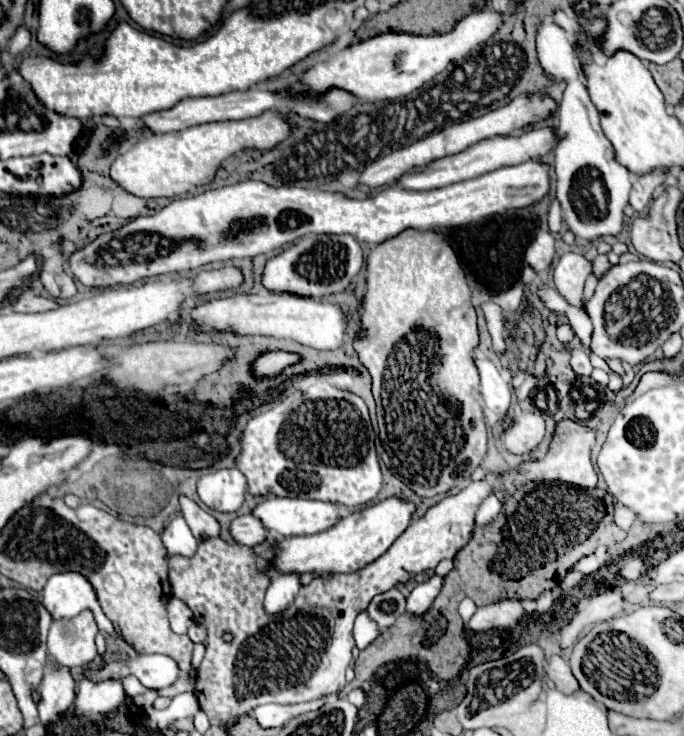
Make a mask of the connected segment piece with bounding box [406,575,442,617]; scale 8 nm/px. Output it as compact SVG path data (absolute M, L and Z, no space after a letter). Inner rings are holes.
M436 575L426 583L418 583L406 601L406 613L412 617L424 615L432 607L434 599L438 597L440 587L442 587L442 579Z

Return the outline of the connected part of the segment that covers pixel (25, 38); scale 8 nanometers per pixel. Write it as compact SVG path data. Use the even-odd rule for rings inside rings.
M22 25L22 27L16 31L16 35L12 37L12 43L10 43L10 47L8 47L8 55L12 55L12 57L20 55L28 45L30 45L30 31Z

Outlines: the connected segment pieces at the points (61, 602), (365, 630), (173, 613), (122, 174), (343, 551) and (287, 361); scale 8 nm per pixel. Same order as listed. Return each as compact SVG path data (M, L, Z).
M58 573L52 575L42 591L42 605L48 609L54 621L76 617L84 609L92 609L98 621L98 629L118 639L118 633L112 621L102 613L96 593L92 593L92 585L80 577L80 573Z
M360 613L360 617L356 617L354 639L356 639L356 647L358 649L366 649L380 633L382 633L382 629L366 613Z
M172 597L170 601L168 601L168 605L166 605L166 609L168 609L168 619L170 619L170 627L172 627L172 631L174 633L186 633L188 631L188 627L192 625L192 611L190 611L190 607L188 605L178 605L176 607L176 597Z
M268 111L248 121L218 121L184 129L180 133L148 135L136 147L120 153L110 169L110 175L126 191L138 197L178 197L198 185L208 185L216 177L222 161L242 149L274 149L292 135L288 117L280 111Z
M388 497L380 503L350 513L328 531L308 535L308 537L280 539L276 549L276 571L296 571L296 573L358 571L368 563L376 561L378 557L382 557L390 549L390 545L408 529L414 513L416 513L416 503L408 499Z
M266 351L260 353L254 361L252 361L252 377L254 379L272 379L278 377L286 367L300 363L302 357L298 353L290 353L290 351Z

